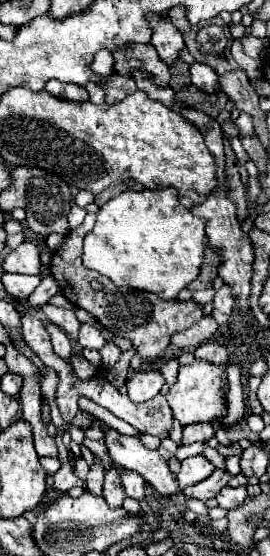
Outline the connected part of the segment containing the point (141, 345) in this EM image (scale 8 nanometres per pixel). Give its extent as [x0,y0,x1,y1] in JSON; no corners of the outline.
[51,215,203,361]

